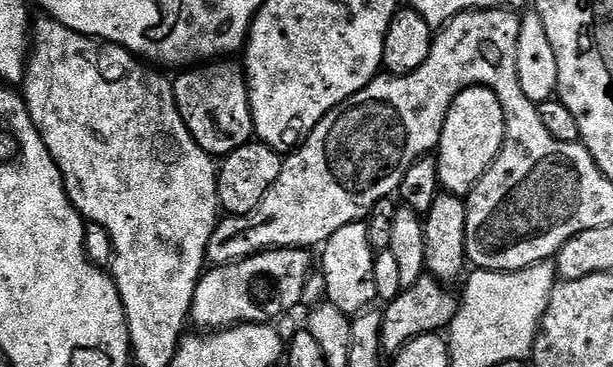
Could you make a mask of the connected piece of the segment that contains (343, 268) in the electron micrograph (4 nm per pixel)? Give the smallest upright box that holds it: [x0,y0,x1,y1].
[318,221,377,317]

